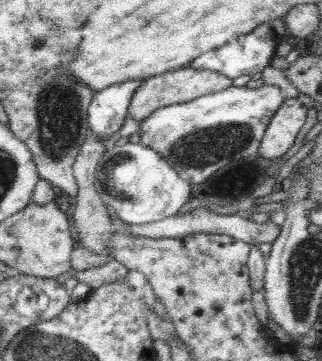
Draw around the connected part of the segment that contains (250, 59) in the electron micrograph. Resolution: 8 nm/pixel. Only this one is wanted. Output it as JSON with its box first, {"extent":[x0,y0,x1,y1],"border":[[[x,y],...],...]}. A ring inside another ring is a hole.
{"extent":[187,23,279,79],"border":[[[269,23],[258,25],[254,31],[248,34],[242,34],[232,42],[222,45],[222,47],[214,47],[212,51],[202,53],[196,59],[188,63],[187,67],[194,69],[212,70],[226,77],[234,79],[240,75],[253,75],[260,73],[266,69],[270,61],[279,50],[279,36],[272,29]]]}

